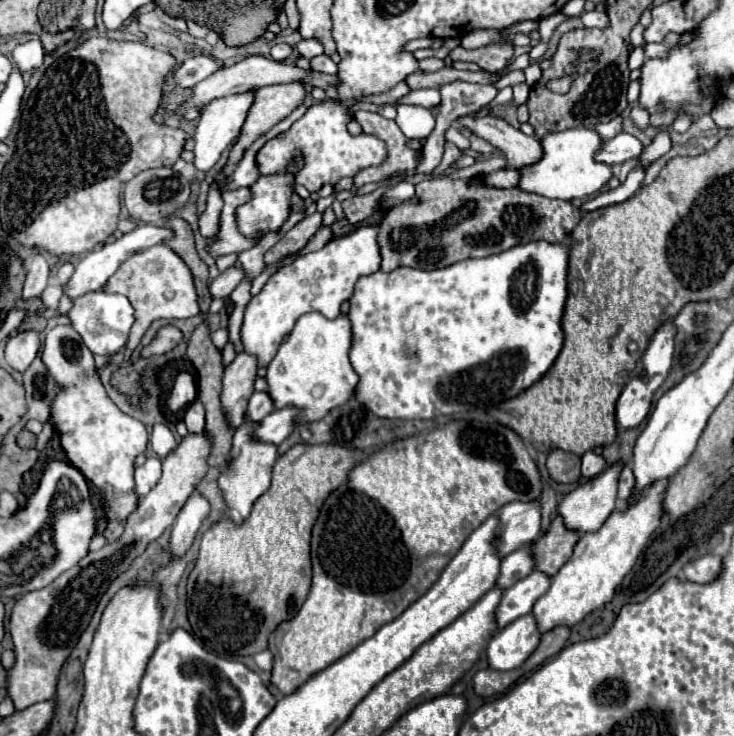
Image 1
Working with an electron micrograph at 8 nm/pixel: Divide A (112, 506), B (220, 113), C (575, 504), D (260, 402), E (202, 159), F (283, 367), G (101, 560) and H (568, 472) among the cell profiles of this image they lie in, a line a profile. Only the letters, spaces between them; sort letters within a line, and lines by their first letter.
A
B E
C
D
F
G
H

